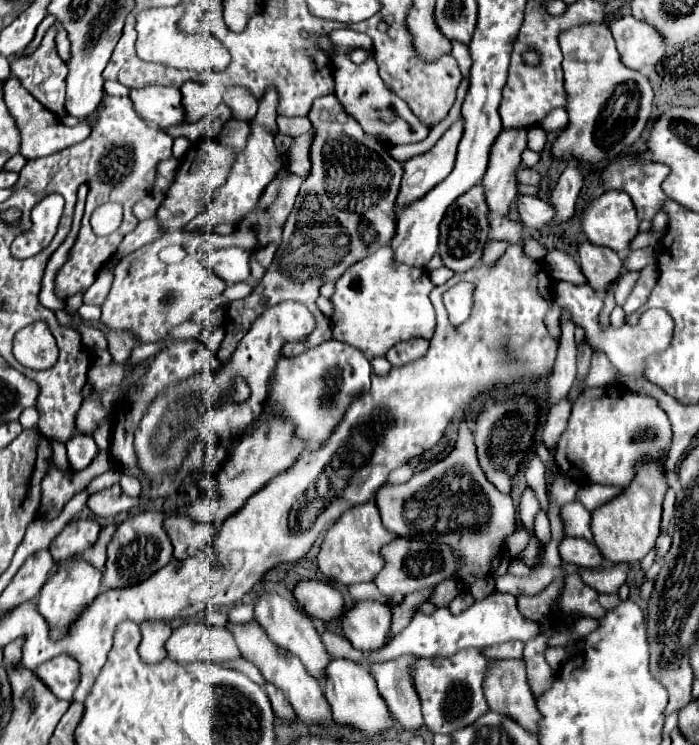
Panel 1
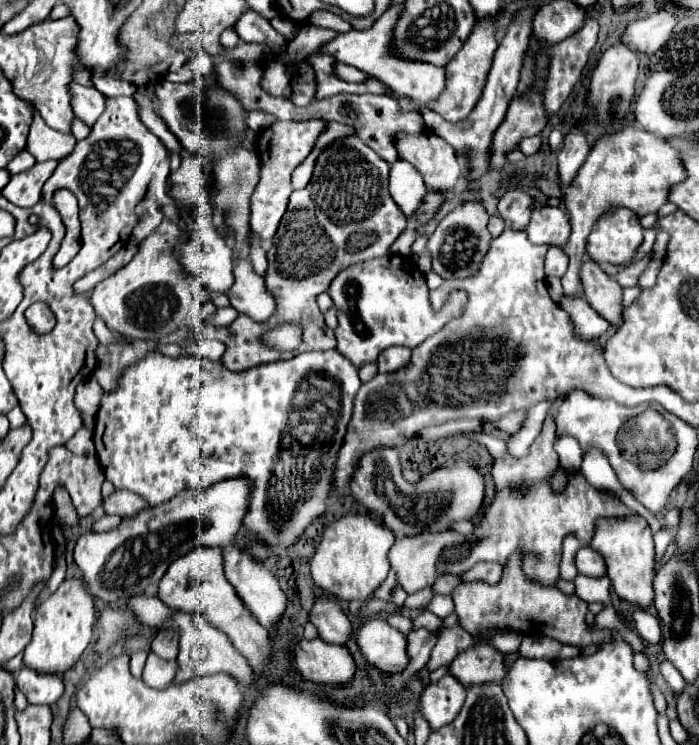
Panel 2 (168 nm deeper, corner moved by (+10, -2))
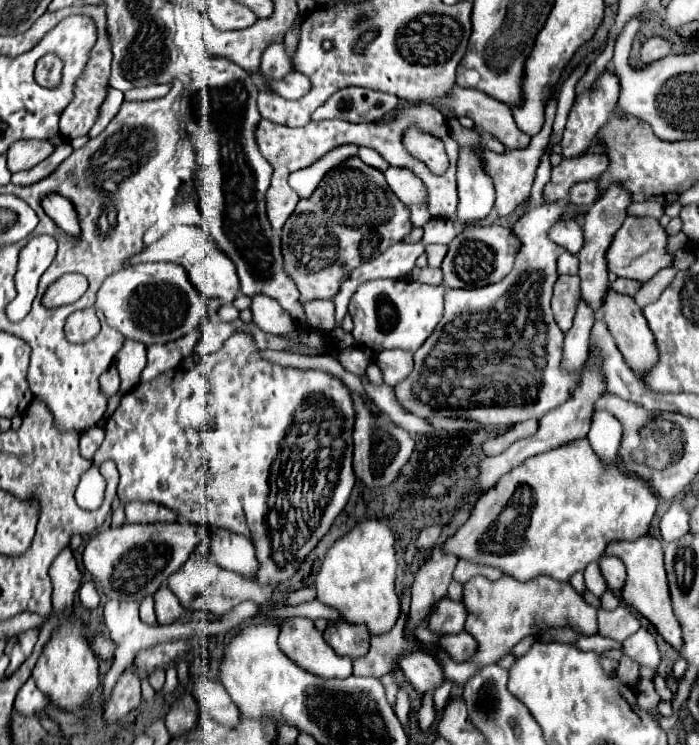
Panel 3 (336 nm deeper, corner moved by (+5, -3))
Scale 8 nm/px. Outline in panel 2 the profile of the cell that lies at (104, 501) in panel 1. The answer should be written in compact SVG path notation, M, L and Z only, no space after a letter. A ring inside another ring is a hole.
M114 491L108 499L104 499L104 511L108 515L118 515L118 517L134 517L146 507L148 503L130 491Z

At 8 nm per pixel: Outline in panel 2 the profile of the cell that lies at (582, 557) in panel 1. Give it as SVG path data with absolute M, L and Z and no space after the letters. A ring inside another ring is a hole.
M592 547L578 549L576 565L578 565L578 571L582 575L588 575L588 577L604 577L606 575L604 557L598 551L594 551Z

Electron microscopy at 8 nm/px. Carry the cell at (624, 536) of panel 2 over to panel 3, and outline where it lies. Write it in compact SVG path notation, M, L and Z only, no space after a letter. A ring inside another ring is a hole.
M643 534L643 538L637 538L635 542L611 542L605 550L607 556L617 556L623 560L627 568L627 578L625 586L621 590L621 596L625 604L633 606L639 614L643 614L647 620L651 620L657 628L657 632L673 646L681 648L681 626L673 614L671 600L669 600L669 586L667 586L667 576L663 568L663 548L661 540L657 540L651 534Z

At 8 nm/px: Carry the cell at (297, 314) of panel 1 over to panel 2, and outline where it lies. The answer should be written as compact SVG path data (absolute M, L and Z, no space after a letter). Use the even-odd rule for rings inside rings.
M282 325L278 329L272 329L270 333L266 333L262 337L262 341L270 347L276 347L276 349L296 349L298 347L298 341L300 341L300 333L298 329L294 329L294 325Z

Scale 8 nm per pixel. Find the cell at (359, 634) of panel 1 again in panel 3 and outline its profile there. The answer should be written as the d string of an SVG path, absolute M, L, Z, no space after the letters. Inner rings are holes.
M419 648L401 656L397 662L397 668L405 674L405 678L413 684L413 688L419 694L435 690L445 680L443 672L441 672L439 664L433 660L433 656Z

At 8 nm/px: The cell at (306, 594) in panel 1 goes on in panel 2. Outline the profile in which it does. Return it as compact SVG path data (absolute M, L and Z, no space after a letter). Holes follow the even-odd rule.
M326 595L314 601L314 607L310 609L310 623L316 625L320 639L326 643L346 645L352 637L352 623L344 615L338 601L328 599Z

